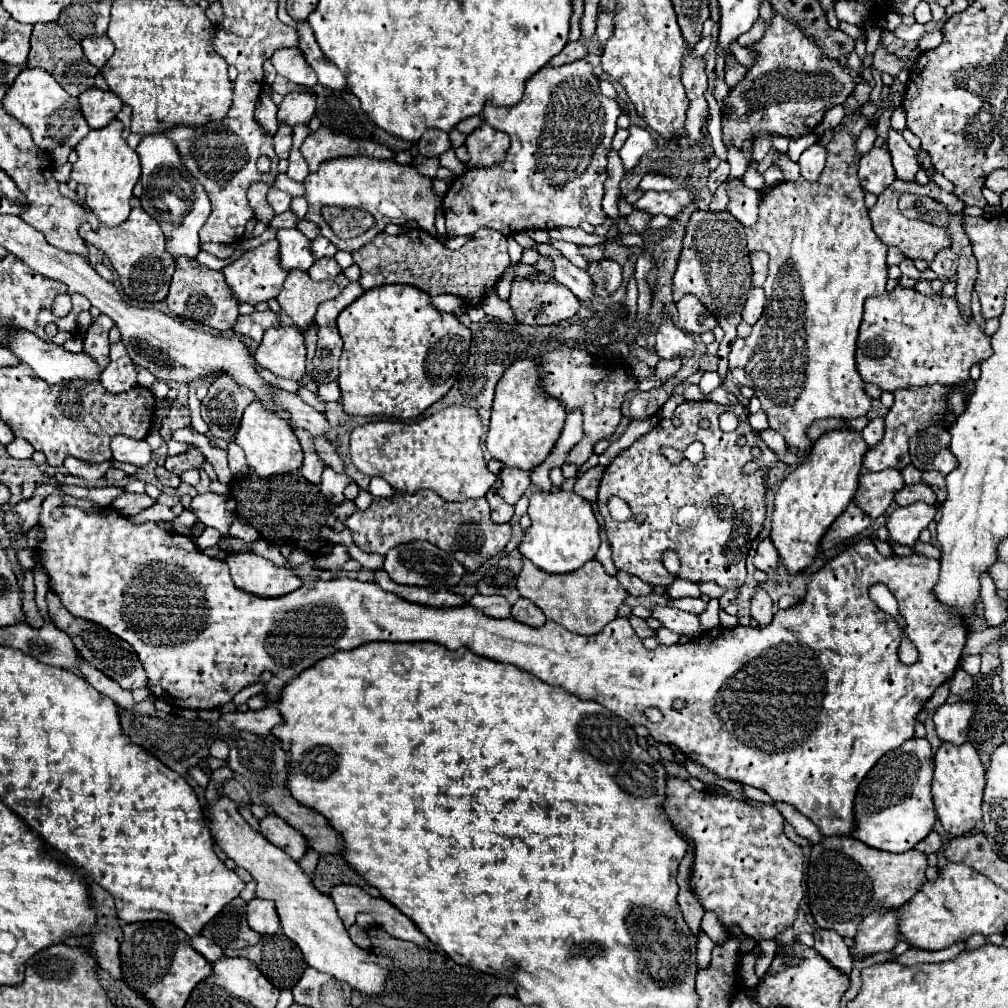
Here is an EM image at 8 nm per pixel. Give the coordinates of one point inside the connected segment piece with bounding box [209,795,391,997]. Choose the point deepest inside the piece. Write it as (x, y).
(308, 917)

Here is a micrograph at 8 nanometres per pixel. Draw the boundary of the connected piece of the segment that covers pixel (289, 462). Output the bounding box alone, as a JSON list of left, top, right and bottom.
[235,401,303,477]

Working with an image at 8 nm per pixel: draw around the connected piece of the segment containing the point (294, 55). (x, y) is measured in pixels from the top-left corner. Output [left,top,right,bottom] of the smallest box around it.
[271,47,317,87]

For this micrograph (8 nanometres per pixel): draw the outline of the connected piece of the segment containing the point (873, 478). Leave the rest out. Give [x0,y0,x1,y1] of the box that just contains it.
[855,469,905,519]

